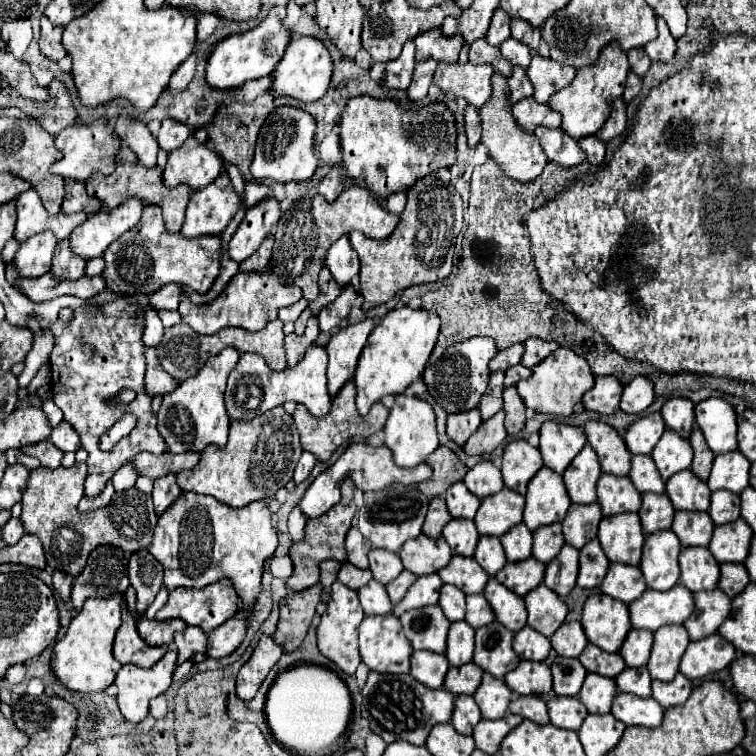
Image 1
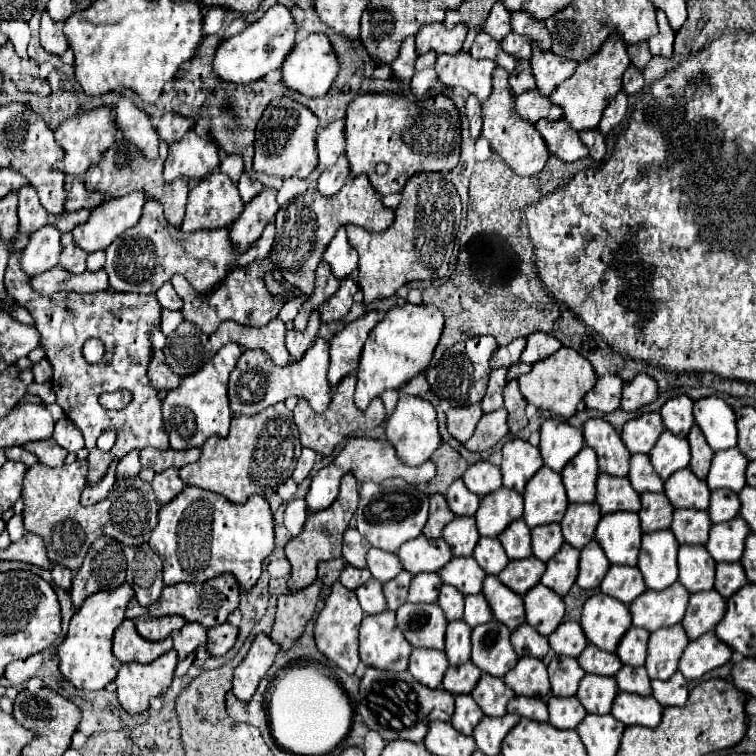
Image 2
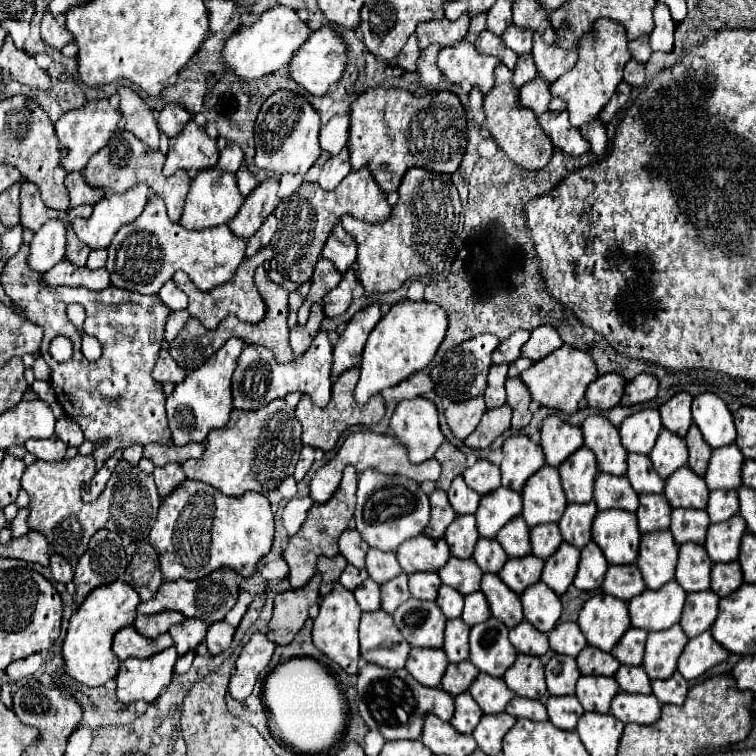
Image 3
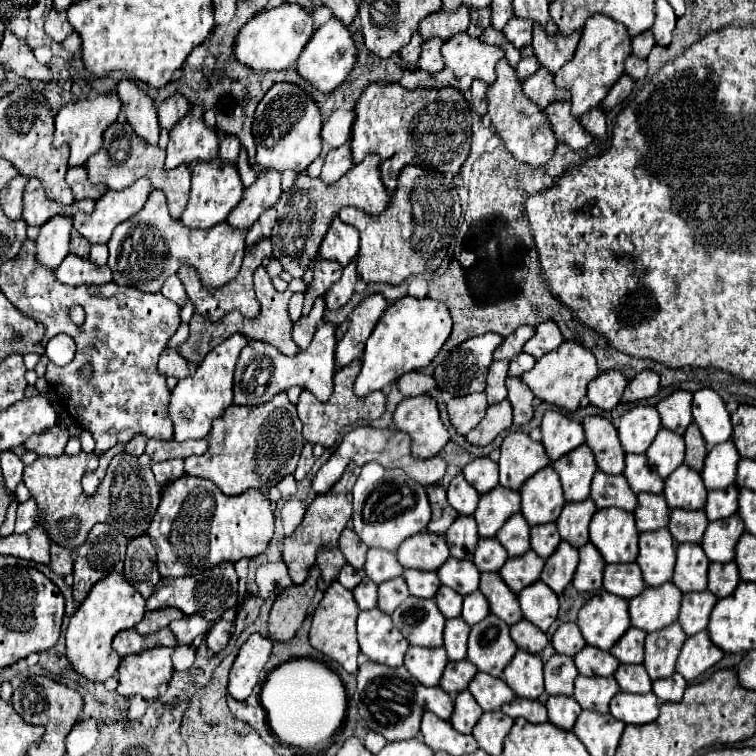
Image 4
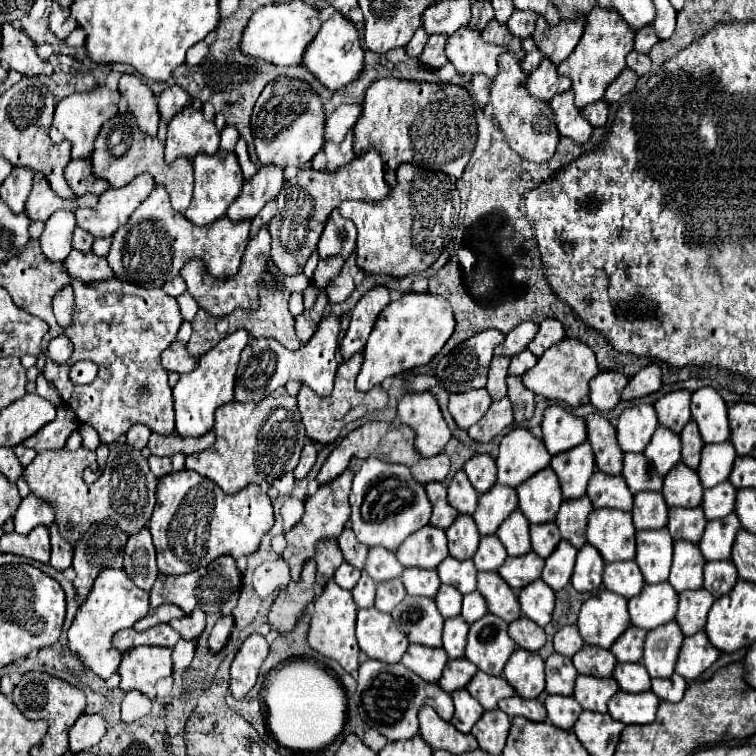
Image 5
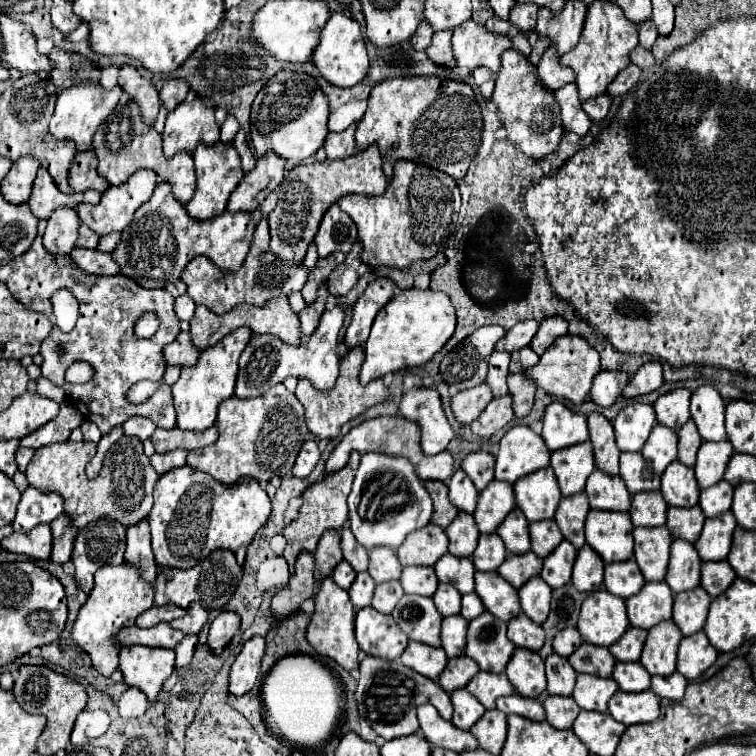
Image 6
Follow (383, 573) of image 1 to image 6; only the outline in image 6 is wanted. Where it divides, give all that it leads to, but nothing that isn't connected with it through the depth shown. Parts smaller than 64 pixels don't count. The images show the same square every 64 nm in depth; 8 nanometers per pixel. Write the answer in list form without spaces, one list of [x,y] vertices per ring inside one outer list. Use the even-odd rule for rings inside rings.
[[[386,546],[372,548],[368,574],[374,578],[376,584],[398,580],[402,574],[402,564],[400,564],[396,552],[392,548],[386,548]]]

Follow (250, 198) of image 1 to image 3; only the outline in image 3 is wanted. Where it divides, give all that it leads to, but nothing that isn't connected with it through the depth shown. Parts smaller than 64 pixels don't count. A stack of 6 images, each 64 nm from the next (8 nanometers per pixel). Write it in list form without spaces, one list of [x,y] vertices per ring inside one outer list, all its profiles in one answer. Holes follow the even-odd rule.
[[[242,162],[242,166],[240,166],[240,170],[236,172],[236,178],[238,178],[238,186],[240,186],[240,192],[244,194],[244,196],[248,196],[254,188],[256,188],[256,178],[254,178],[254,174],[248,170],[248,166],[246,166],[246,162]]]

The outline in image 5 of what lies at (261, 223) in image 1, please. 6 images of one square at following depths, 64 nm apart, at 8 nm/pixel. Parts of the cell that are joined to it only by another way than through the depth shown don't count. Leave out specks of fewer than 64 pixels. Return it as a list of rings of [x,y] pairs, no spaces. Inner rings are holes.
[[[276,164],[260,166],[252,178],[244,180],[242,192],[228,208],[228,216],[232,220],[244,220],[256,216],[256,212],[260,212],[260,208],[280,192],[282,184],[284,184],[284,170],[280,166]]]

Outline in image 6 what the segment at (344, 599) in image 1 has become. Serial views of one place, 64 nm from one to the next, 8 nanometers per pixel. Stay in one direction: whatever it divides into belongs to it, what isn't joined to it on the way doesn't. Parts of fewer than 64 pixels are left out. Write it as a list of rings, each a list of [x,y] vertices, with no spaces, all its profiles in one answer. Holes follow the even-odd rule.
[[[324,578],[320,584],[320,590],[316,594],[316,610],[312,614],[312,620],[308,624],[306,640],[312,644],[312,648],[320,656],[328,656],[336,660],[344,670],[358,668],[358,642],[354,638],[354,606],[348,598],[348,592],[340,588],[332,578]]]

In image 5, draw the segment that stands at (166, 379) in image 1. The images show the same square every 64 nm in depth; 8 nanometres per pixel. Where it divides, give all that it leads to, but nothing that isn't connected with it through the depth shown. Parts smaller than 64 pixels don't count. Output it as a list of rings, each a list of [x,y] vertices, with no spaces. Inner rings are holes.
[[[176,340],[162,352],[162,366],[166,370],[176,370],[176,372],[184,374],[196,366],[196,358],[188,352],[186,342]]]

